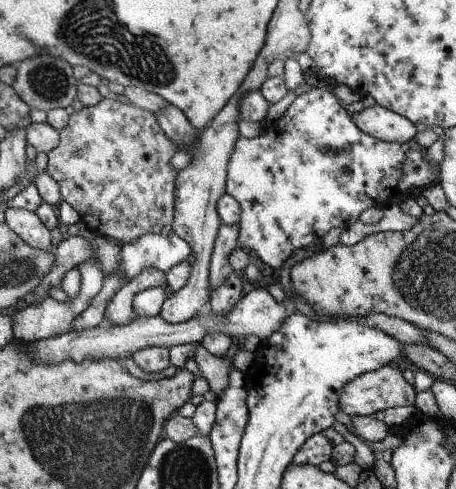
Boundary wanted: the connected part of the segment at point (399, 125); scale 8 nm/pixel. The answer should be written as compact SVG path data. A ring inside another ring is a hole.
M381 105L364 108L359 114L348 113L364 133L382 141L408 143L418 133L408 118Z

